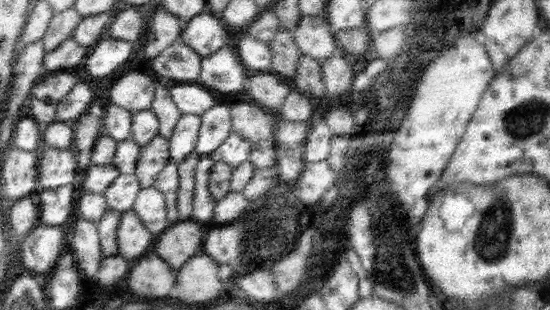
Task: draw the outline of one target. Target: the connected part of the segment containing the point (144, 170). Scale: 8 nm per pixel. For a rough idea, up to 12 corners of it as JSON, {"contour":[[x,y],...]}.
{"contour":[[156,135],[141,147],[135,175],[153,186],[169,163],[169,139]]}

